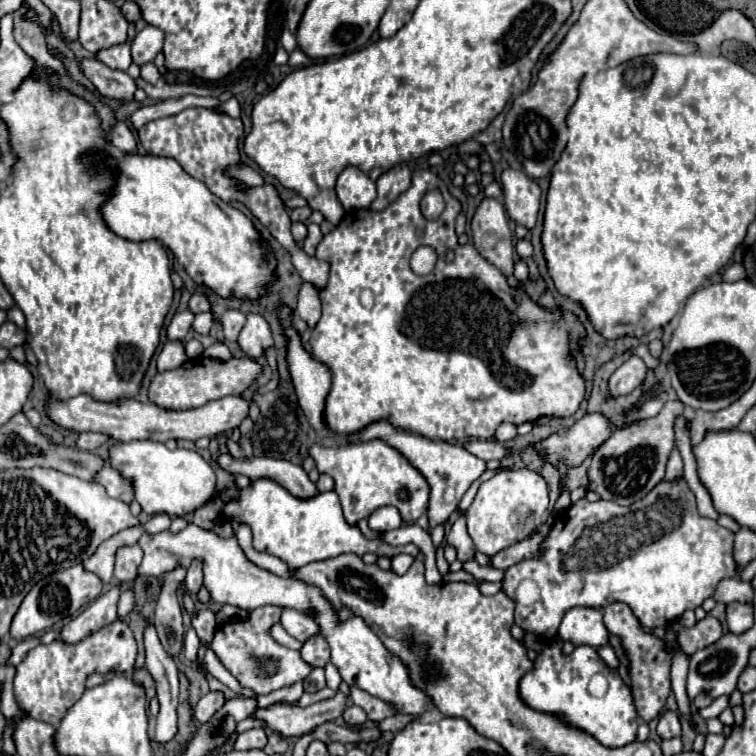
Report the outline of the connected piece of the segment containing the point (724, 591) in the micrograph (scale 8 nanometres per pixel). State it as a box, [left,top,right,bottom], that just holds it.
[713,579,754,605]

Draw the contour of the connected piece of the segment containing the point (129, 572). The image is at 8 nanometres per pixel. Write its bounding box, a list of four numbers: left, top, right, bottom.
[114,545,142,583]

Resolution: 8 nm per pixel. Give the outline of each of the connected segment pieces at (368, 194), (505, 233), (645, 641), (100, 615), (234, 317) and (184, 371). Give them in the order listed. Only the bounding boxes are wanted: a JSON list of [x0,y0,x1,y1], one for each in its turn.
[[336,167,376,211],[472,199,518,285],[602,603,672,721],[58,589,120,645],[220,309,244,343],[148,355,262,409]]

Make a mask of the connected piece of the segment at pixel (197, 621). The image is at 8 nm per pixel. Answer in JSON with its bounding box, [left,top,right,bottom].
[192,609,216,649]

